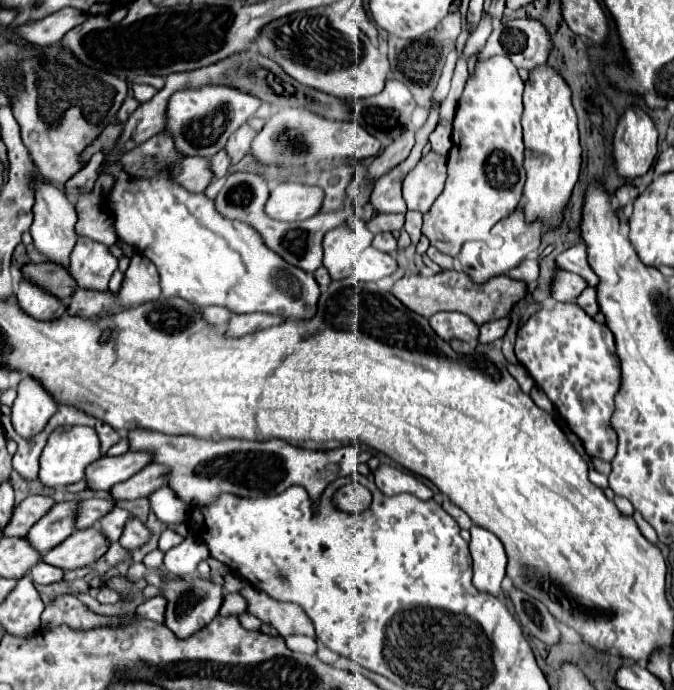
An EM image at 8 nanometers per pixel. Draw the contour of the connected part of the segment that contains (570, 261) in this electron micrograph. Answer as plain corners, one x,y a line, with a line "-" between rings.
574,244
566,252
562,252
556,258
556,266
560,270
568,270
568,272
574,272
574,274
582,276
588,282
588,286
596,286
596,274
592,272
592,268
588,264
588,256
586,256
584,244

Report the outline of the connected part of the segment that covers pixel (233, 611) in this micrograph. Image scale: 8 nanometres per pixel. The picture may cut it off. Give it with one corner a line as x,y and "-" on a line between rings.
226,594
219,614
221,616
238,616
238,614
246,612
246,608
248,608
248,602
242,594

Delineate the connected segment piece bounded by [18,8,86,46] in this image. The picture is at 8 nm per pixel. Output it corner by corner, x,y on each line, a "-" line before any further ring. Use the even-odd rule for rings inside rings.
62,8
60,12
54,12
52,16
46,16
40,22
30,22
26,26
20,26
18,32
28,42
34,42
36,46
50,46
58,44
62,36
80,26
86,20
86,14
82,14
76,8

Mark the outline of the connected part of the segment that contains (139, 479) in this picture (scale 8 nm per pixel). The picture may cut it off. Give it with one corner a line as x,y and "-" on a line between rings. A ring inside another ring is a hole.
148,464
144,470
136,472
126,482
120,482
110,488
110,496
114,502
122,500
136,500
156,492
160,486
166,484
166,470
158,464

